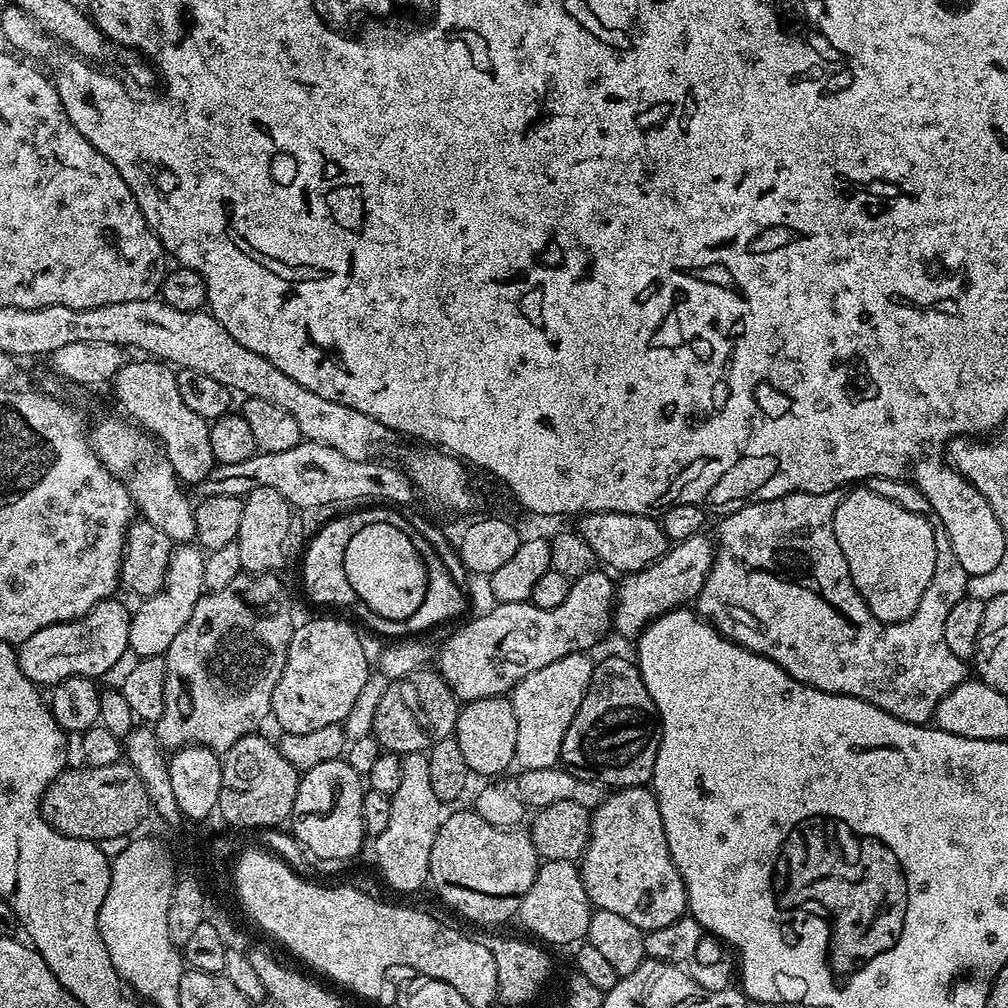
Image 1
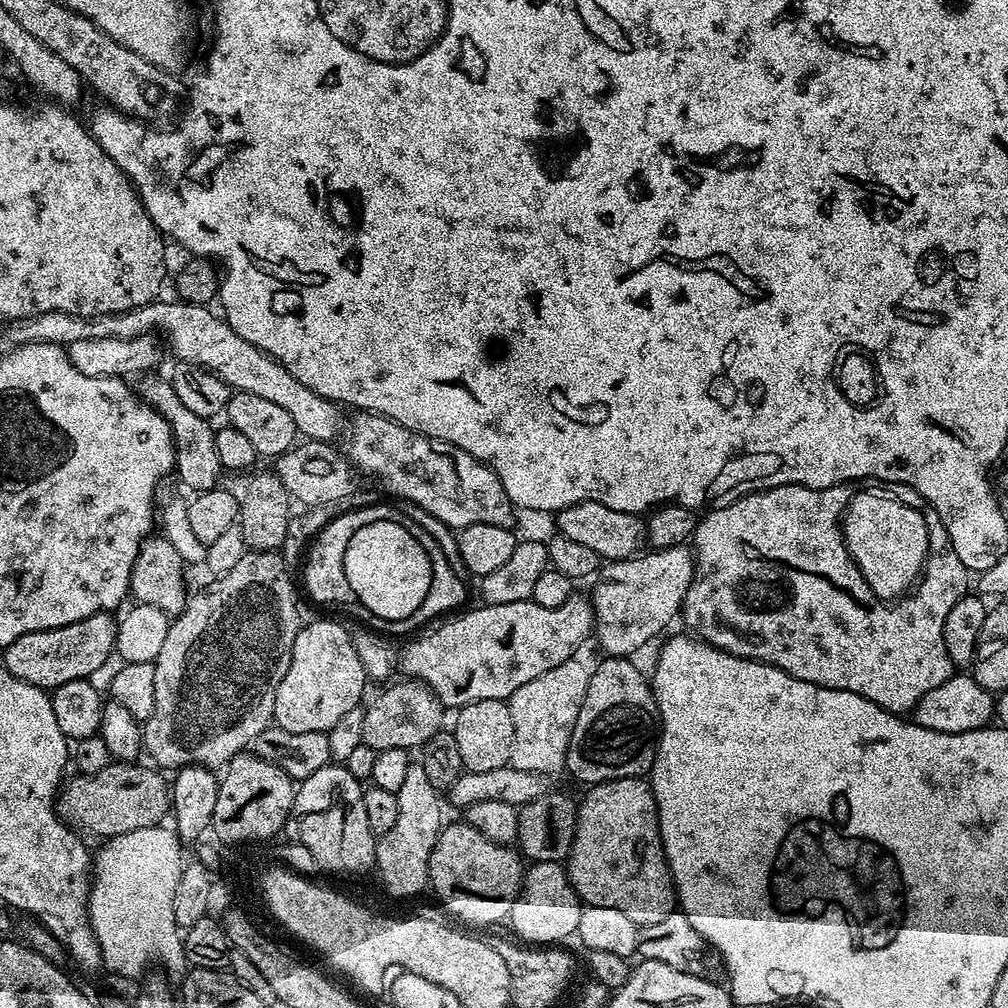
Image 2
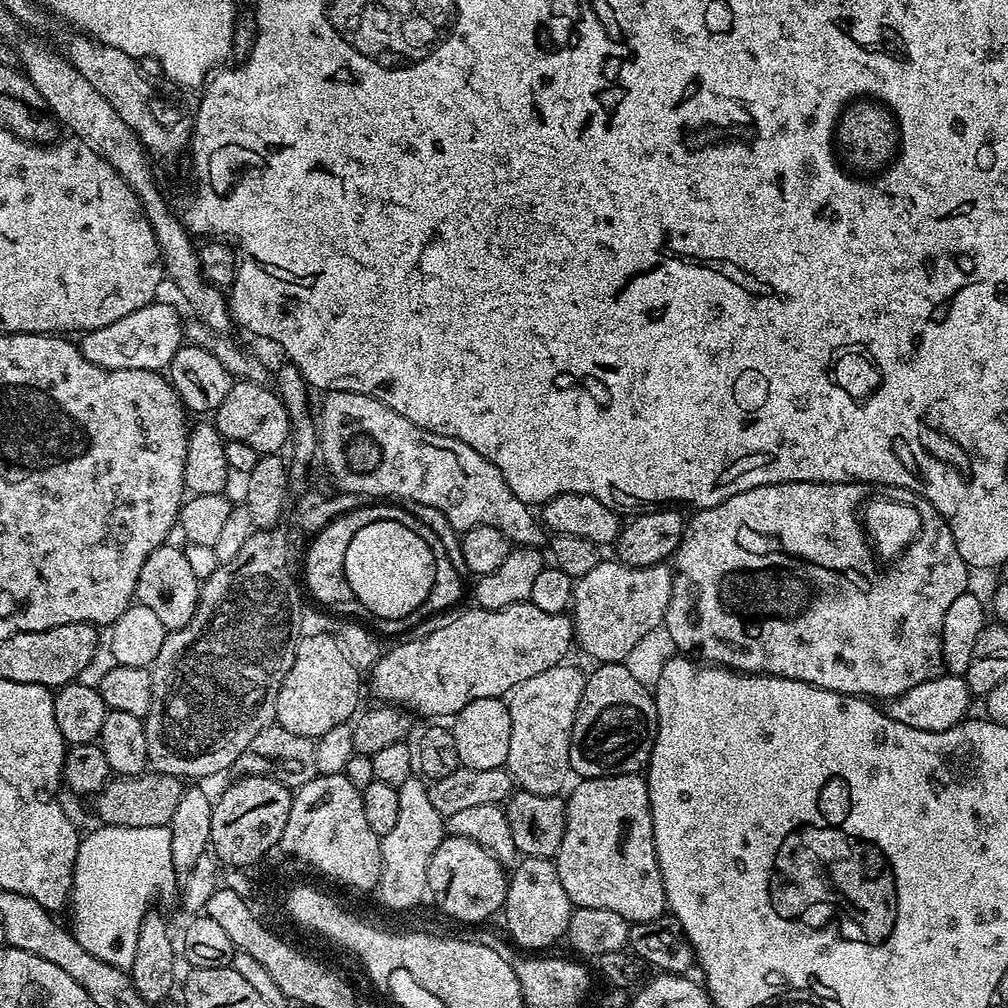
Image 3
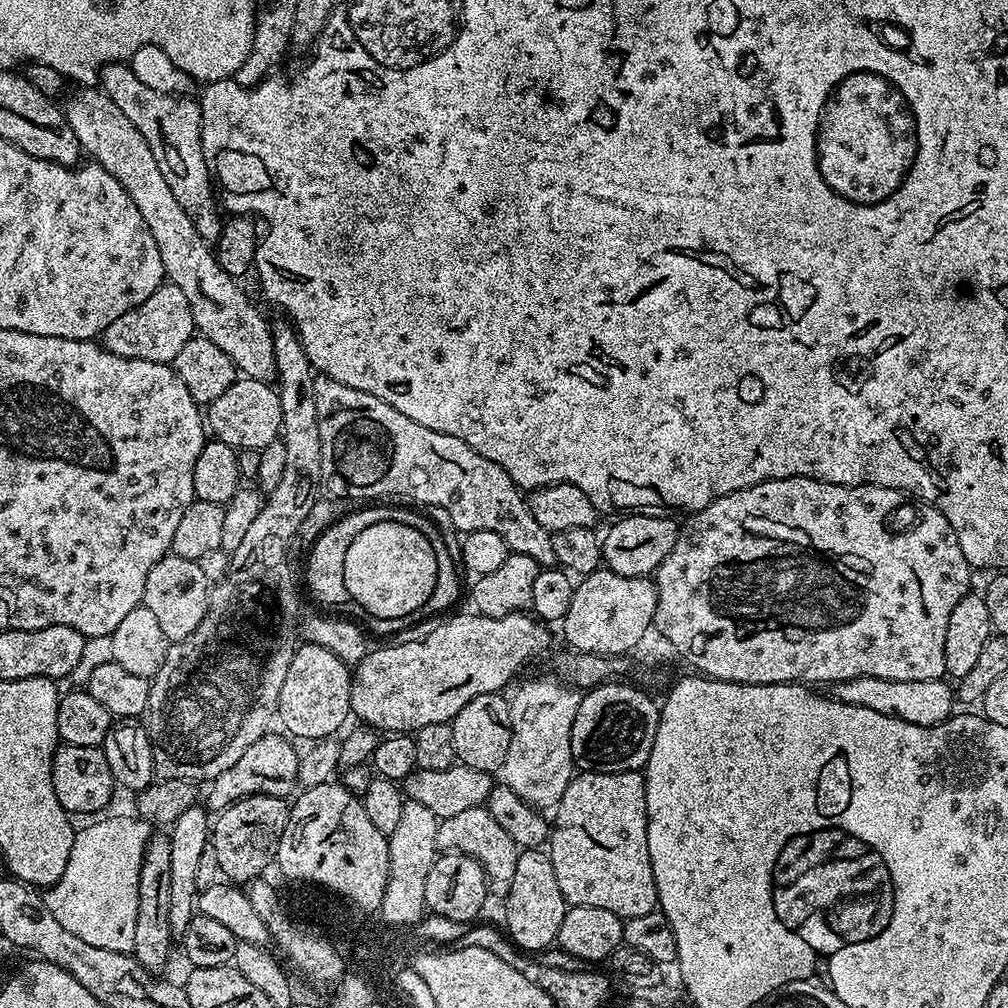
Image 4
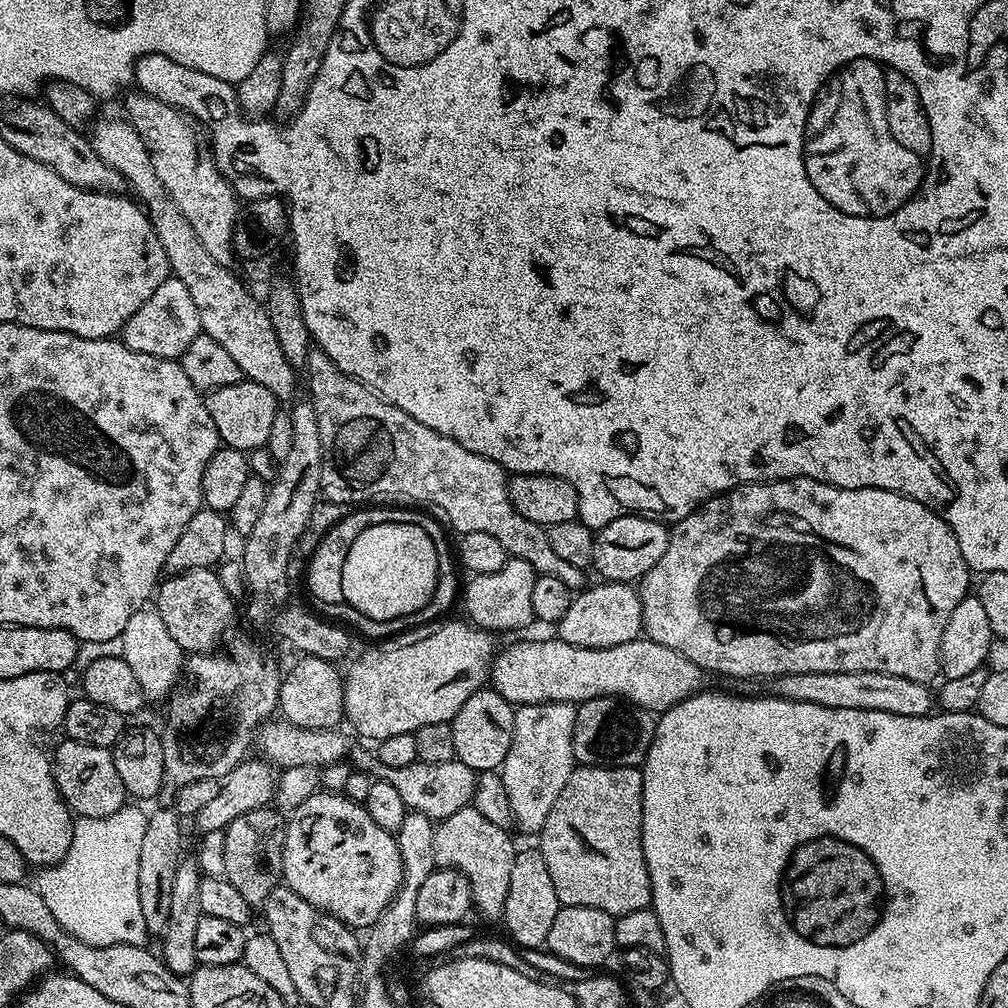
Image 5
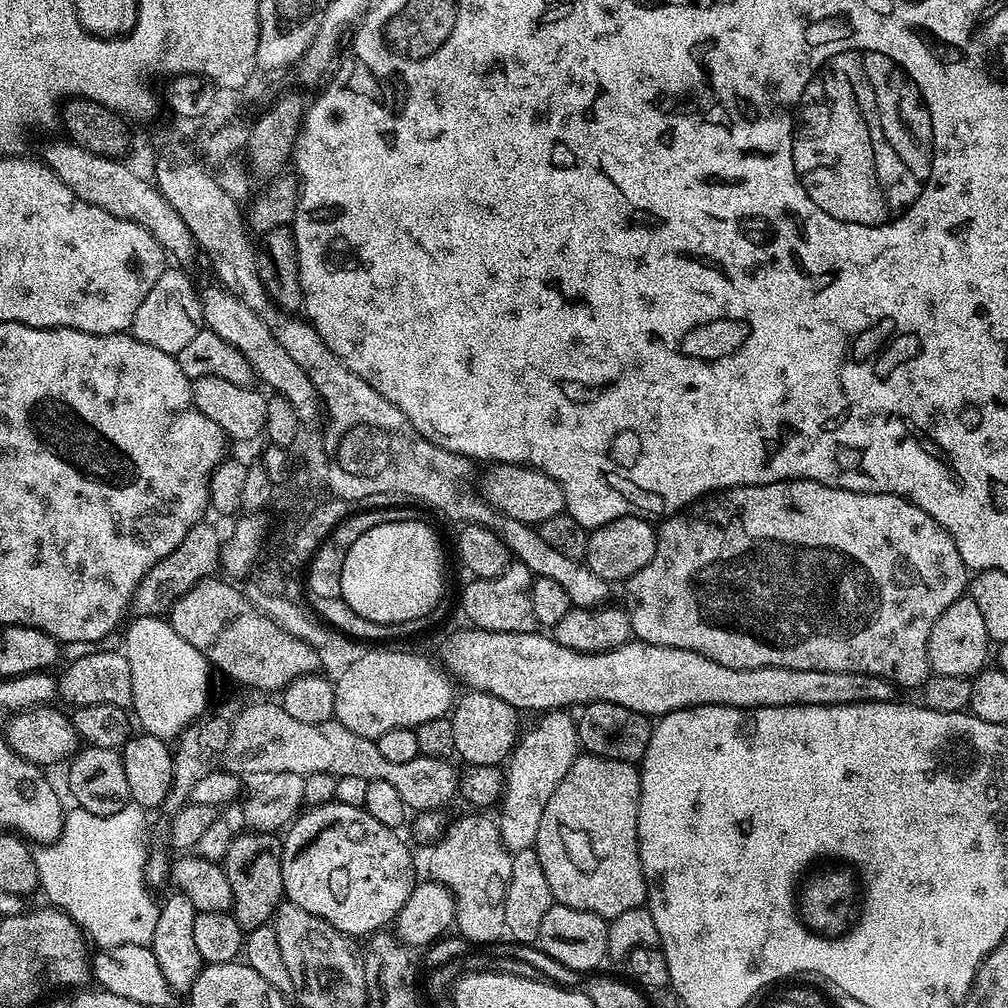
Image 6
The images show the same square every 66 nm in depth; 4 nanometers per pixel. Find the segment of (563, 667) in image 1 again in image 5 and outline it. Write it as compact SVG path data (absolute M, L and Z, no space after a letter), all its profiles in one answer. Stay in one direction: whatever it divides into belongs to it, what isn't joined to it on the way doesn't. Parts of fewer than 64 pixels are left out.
M566 702L522 704L514 714L514 738L510 742L510 754L506 754L499 769L504 779L506 794L510 798L510 810L515 827L524 832L539 833L546 822L546 814L558 802L562 786L570 778L574 761L572 739L577 705Z

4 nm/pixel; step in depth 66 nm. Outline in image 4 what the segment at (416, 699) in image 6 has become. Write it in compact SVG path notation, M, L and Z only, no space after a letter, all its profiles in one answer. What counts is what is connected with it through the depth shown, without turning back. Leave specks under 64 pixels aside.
M522 612L508 614L502 618L490 618L489 616L479 614L471 615L472 616L452 616L449 620L442 621L437 628L430 629L421 640L404 640L401 644L388 644L385 648L373 647L368 655L360 659L359 664L355 665L354 671L352 672L352 689L350 690L352 716L355 717L361 725L368 725L384 734L414 734L422 726L430 726L434 722L447 724L458 714L458 710L462 710L462 706L466 706L466 702L470 702L470 698L478 698L478 694L490 694L491 692L503 693L505 691L504 687L506 687L535 656L542 655L548 648L548 632L544 629L547 627L545 627L539 619L533 618L531 615Z

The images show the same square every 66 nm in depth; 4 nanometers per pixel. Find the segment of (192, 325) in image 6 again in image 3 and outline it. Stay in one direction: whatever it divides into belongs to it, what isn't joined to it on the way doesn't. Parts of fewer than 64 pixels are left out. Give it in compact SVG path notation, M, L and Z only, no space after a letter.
M155 300L110 326L102 326L93 332L85 332L79 337L78 347L83 356L94 366L112 370L150 370L162 372L173 360L174 354L184 343L184 321L170 304Z

